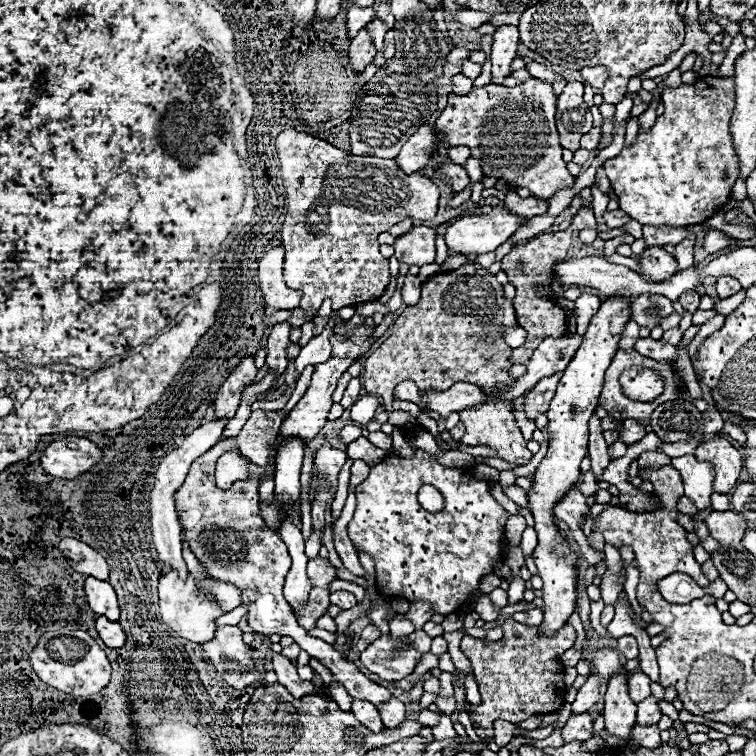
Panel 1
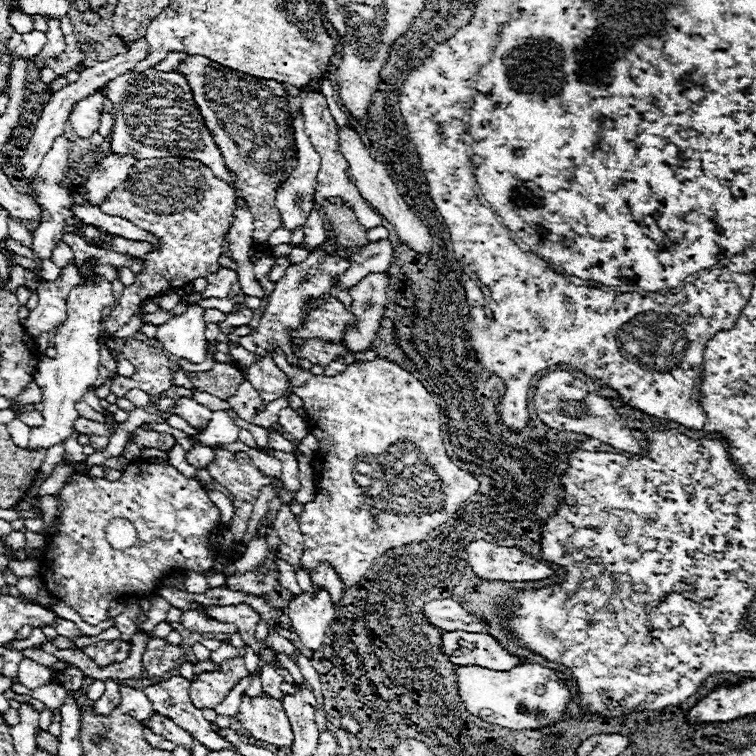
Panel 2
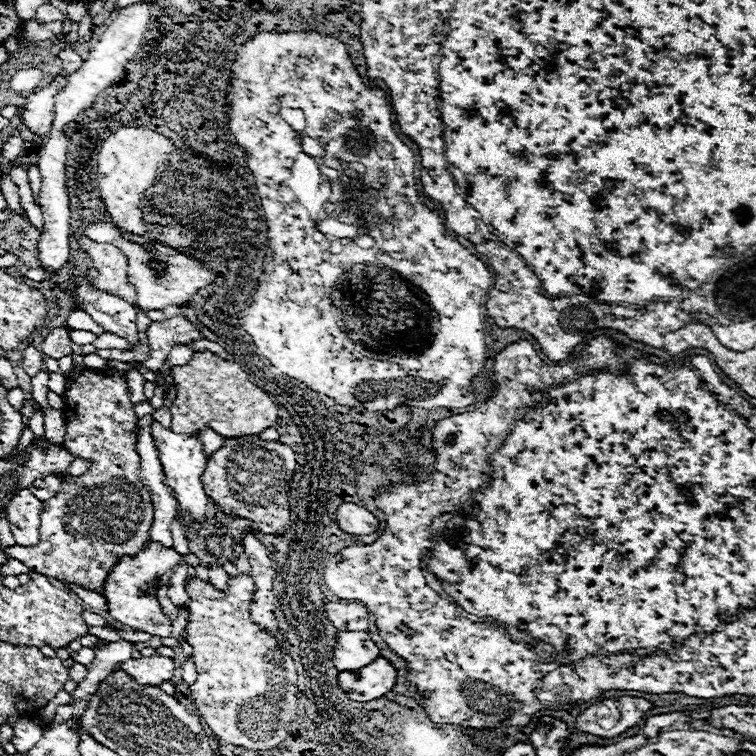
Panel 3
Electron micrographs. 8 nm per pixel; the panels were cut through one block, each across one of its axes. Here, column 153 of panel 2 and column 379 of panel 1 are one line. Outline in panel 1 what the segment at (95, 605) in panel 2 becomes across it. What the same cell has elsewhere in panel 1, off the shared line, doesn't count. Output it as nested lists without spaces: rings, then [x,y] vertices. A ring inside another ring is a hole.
[[[416,450],[412,458],[400,458],[396,454],[386,456],[370,470],[370,476],[356,486],[356,512],[348,524],[348,536],[356,550],[364,550],[376,564],[376,586],[384,596],[396,596],[410,602],[424,600],[436,614],[448,616],[460,606],[468,604],[472,592],[478,590],[482,576],[492,574],[494,566],[502,558],[500,540],[504,536],[504,524],[508,512],[492,498],[486,480],[470,478],[468,470],[446,468],[438,460]],[[422,484],[434,484],[444,496],[444,510],[438,514],[426,512],[418,504],[418,488]]]

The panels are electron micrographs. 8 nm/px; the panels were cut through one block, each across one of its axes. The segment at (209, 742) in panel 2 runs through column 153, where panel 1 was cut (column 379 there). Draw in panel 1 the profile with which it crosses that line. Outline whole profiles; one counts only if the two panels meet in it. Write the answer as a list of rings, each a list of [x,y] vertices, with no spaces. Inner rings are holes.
[[[236,438],[220,440],[204,456],[196,458],[184,484],[174,492],[178,518],[184,528],[192,554],[204,564],[206,572],[212,578],[220,582],[236,584],[236,588],[242,592],[242,606],[246,606],[248,610],[246,612],[248,624],[254,628],[254,632],[264,636],[280,634],[280,636],[294,638],[294,642],[302,650],[306,650],[312,658],[318,658],[324,666],[332,670],[336,680],[346,686],[352,698],[368,700],[374,706],[380,706],[382,700],[392,698],[388,688],[368,680],[356,668],[356,664],[342,658],[332,644],[326,644],[324,640],[308,636],[308,632],[296,622],[296,616],[290,610],[290,604],[282,596],[284,576],[290,570],[290,556],[286,552],[286,544],[278,538],[276,532],[266,528],[264,520],[258,514],[258,480],[256,478],[238,480],[232,484],[230,490],[216,488],[214,466],[224,452],[240,452],[236,446]]]

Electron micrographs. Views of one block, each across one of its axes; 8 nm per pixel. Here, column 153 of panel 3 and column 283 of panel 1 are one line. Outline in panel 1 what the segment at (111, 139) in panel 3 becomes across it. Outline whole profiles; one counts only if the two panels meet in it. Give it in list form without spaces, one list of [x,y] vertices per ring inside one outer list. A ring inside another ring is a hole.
[[[292,128],[278,134],[276,152],[286,188],[284,278],[290,288],[302,290],[300,308],[306,312],[306,320],[312,320],[326,298],[332,300],[334,310],[380,298],[384,292],[378,290],[386,290],[390,272],[388,260],[374,250],[378,234],[406,216],[432,220],[438,210],[438,186],[420,172],[400,172],[394,160],[352,156]]]

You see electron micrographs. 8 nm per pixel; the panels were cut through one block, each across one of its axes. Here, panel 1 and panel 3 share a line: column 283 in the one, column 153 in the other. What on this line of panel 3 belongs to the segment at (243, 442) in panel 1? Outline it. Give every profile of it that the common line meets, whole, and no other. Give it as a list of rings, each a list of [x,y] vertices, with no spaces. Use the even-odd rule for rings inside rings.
[[[168,406],[158,408],[158,410],[152,414],[152,420],[158,422],[162,428],[170,428],[170,426],[172,426],[172,414],[170,414]]]

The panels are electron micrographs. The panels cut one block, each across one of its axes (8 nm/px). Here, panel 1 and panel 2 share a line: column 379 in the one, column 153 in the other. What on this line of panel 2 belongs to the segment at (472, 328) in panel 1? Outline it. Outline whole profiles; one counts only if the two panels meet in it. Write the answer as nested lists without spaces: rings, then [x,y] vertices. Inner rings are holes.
[[[132,338],[132,340],[124,342],[122,356],[130,364],[134,364],[136,372],[132,378],[118,376],[110,386],[112,394],[126,396],[128,390],[140,388],[146,394],[158,396],[172,386],[172,370],[170,368],[174,368],[174,366],[162,350],[152,348],[146,342]]]

